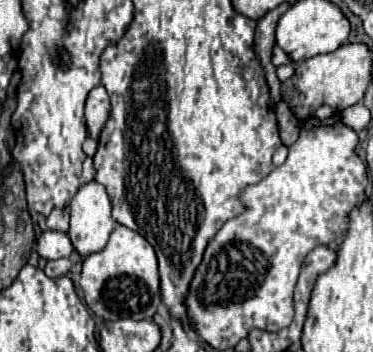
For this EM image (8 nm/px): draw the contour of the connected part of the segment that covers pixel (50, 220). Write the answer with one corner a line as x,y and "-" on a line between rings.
53,209
47,217
47,227
53,231
67,231
69,229
69,209

